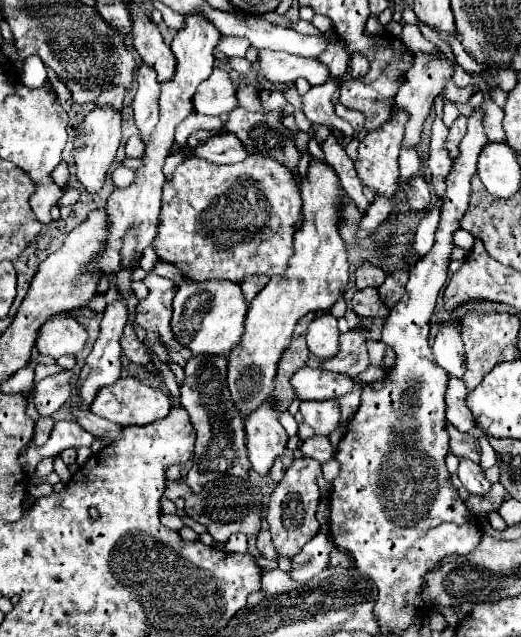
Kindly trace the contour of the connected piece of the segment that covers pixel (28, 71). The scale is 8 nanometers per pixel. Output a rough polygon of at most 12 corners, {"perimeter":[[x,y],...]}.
{"perimeter":[[31,56],[21,66],[21,84],[27,88],[44,87],[47,70],[41,58]]}

